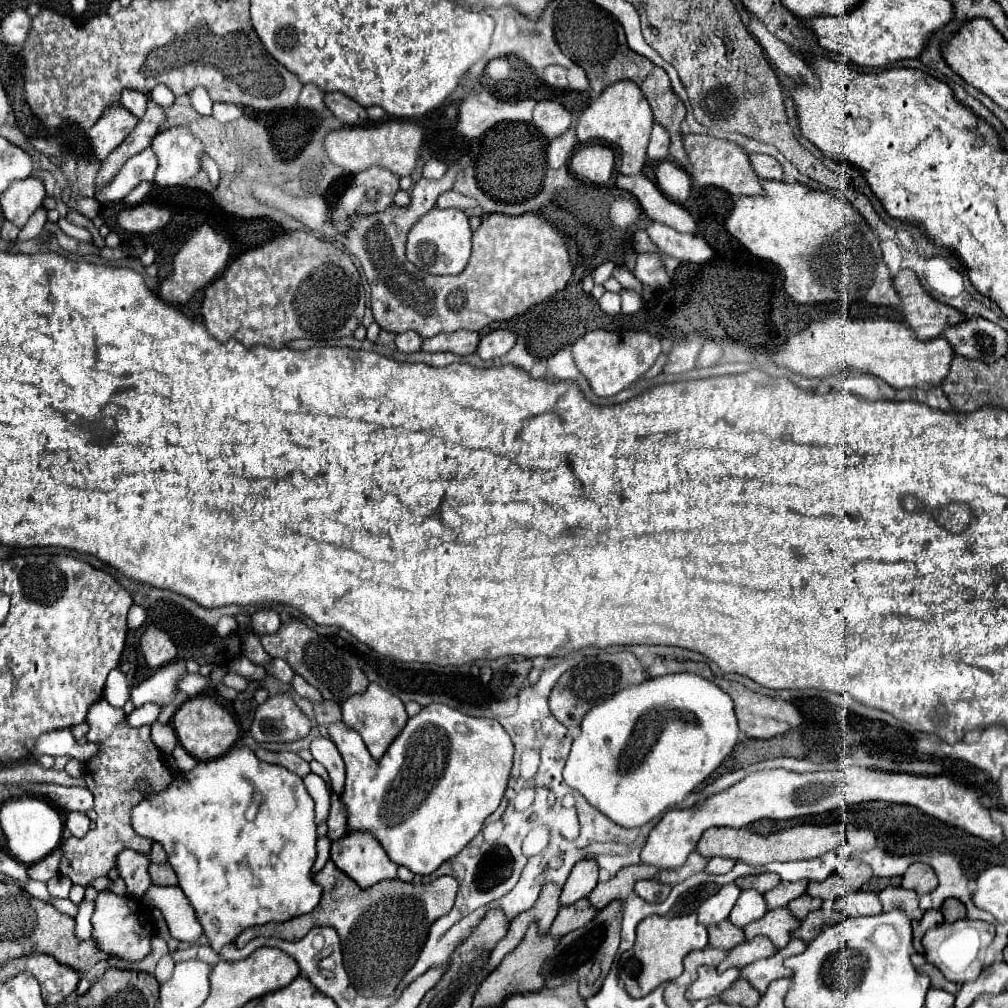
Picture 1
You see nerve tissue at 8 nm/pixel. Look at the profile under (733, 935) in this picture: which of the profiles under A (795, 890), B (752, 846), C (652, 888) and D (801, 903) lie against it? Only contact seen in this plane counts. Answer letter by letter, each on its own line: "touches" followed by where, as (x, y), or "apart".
A: apart
B: apart
C: apart
D: apart

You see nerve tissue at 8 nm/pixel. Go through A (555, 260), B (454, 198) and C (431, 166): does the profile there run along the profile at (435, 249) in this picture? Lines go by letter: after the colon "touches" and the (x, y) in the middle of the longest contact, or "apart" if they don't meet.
A: touches (424, 269)
B: touches (449, 207)
C: apart

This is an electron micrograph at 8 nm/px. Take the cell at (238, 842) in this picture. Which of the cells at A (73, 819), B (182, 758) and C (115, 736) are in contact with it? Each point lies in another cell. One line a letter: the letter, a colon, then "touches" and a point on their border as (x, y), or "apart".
A: apart
B: touches (190, 770)
C: touches (141, 801)

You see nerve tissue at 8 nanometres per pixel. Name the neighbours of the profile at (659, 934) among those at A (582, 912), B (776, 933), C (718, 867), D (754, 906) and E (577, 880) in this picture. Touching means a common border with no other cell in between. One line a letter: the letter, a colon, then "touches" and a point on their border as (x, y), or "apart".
A: apart
B: apart
C: apart
D: apart
E: apart

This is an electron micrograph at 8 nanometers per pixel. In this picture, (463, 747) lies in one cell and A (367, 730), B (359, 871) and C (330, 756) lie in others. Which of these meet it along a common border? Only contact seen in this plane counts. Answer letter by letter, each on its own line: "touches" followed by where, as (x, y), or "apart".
A: touches (366, 744)
B: touches (379, 842)
C: touches (342, 761)

